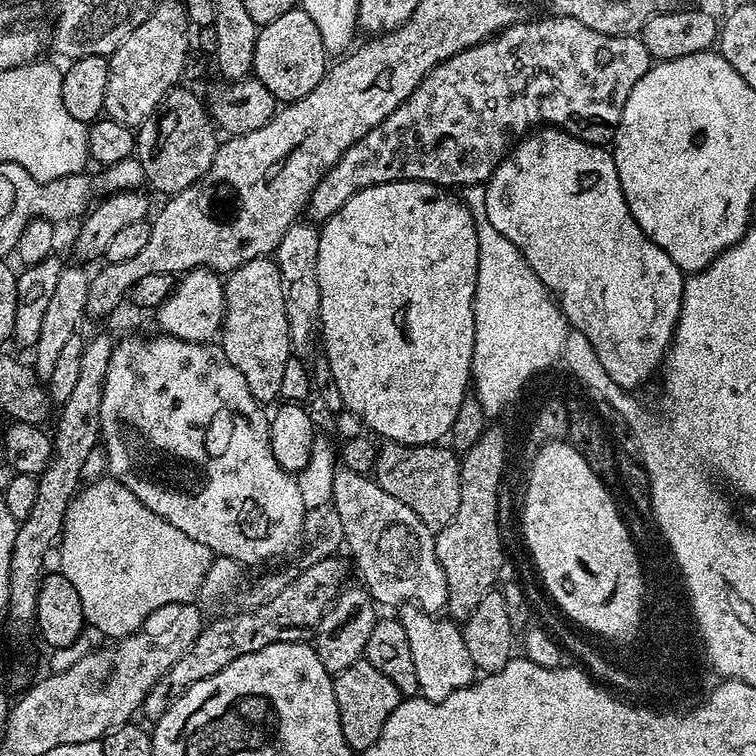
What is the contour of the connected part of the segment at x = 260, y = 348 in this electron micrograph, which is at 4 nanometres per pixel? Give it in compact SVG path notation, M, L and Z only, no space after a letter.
M259 256L227 273L224 285L224 322L219 347L242 374L250 394L261 406L279 397L282 374L292 351L283 308L282 282L275 259Z

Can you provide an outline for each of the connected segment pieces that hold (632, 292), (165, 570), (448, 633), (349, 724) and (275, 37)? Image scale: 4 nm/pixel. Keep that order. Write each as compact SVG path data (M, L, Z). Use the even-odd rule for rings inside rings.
M540 126L529 131L523 138L515 141L510 152L510 159L501 160L499 166L494 170L492 177L483 185L484 205L486 206L486 220L502 238L510 238L514 246L526 258L530 270L538 274L538 278L543 282L545 288L560 305L560 312L564 319L575 331L581 332L590 342L592 355L595 363L600 365L601 372L608 375L609 380L625 390L636 390L643 380L648 380L652 376L652 371L659 369L663 365L668 349L672 347L672 335L676 332L676 324L680 320L680 306L682 304L682 294L684 293L685 273L681 272L678 266L670 259L670 254L666 250L659 248L634 222L634 214L626 206L626 198L622 194L622 186L618 182L618 170L614 166L614 158L607 147L598 144L587 144L584 140L579 140L571 131L557 128L555 126Z
M108 476L91 481L73 497L64 516L58 552L59 548L59 571L73 583L82 604L85 623L102 631L110 640L124 639L139 631L150 614L166 605L193 603L201 593L202 582L214 557L208 546L195 542L182 530L154 514L126 486Z
M415 606L399 609L398 619L410 638L410 655L414 658L414 671L418 674L419 695L426 700L445 700L452 692L464 688L477 679L478 669L470 662L464 634L459 623L448 618L437 619L433 613Z
M358 659L352 666L346 667L334 676L334 698L338 702L338 718L342 718L342 734L346 734L346 742L353 753L362 754L374 742L378 742L378 734L382 734L382 726L386 726L386 718L394 714L399 706L402 693L386 674L374 670L366 659Z
M294 7L282 14L282 18L274 18L274 22L263 25L257 31L252 72L277 101L291 102L310 94L310 90L322 82L326 71L324 59L326 53L318 26L314 26L310 14Z

